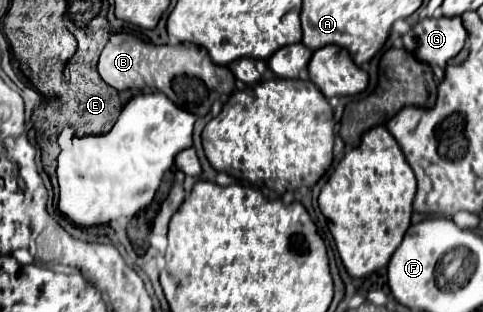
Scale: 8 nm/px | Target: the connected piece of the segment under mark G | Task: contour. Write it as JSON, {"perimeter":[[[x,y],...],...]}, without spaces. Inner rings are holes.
{"perimeter":[[[441,17],[441,19],[421,19],[409,33],[403,35],[405,49],[433,67],[437,81],[443,79],[447,61],[455,57],[467,39],[461,17]]]}

